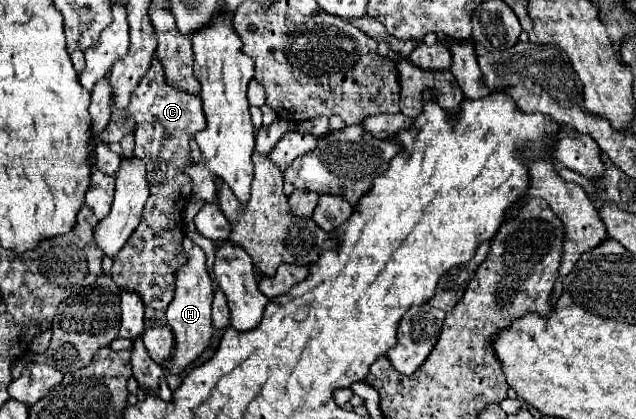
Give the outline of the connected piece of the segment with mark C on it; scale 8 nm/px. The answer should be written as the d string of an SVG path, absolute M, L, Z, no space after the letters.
M153 59L147 75L141 79L139 87L131 95L127 113L135 119L135 155L151 157L147 159L147 181L149 199L143 209L143 221L127 241L127 247L119 251L113 259L113 281L127 291L137 291L145 305L155 309L165 309L175 291L173 273L183 263L185 253L181 249L183 239L183 209L191 199L191 179L181 171L191 163L189 141L191 137L205 129L205 115L197 95L179 91L165 79L163 65Z

